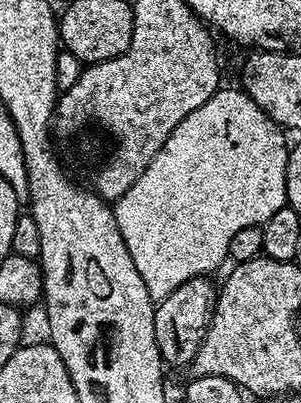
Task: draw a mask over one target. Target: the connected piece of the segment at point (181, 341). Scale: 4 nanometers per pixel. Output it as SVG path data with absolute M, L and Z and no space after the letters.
M196 276L179 290L171 290L153 310L155 322L155 342L162 361L173 368L184 369L199 354L199 346L213 321L213 307L219 303L219 288L212 284L209 276Z

